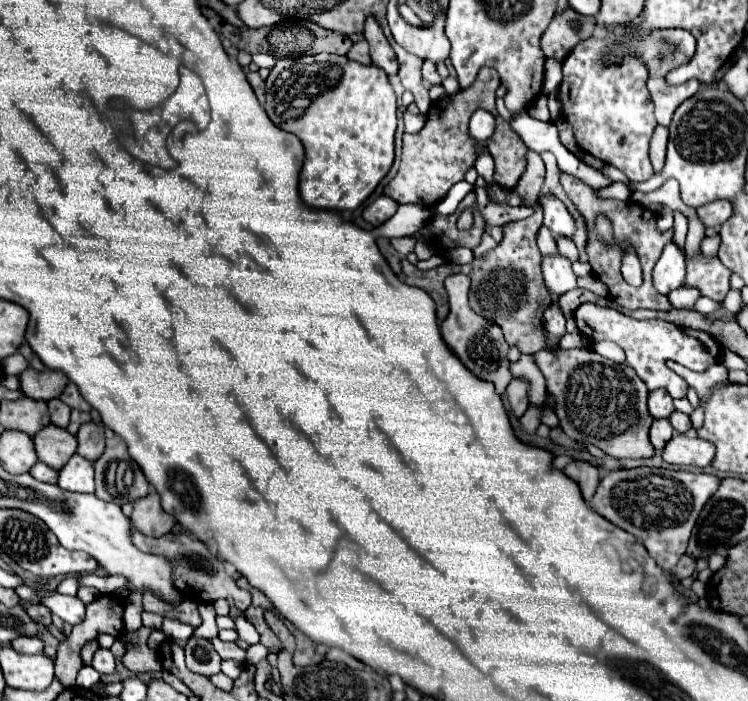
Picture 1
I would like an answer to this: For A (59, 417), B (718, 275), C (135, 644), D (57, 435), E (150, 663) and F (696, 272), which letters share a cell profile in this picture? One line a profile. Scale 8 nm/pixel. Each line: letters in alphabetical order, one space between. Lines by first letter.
A
B F
C E
D

